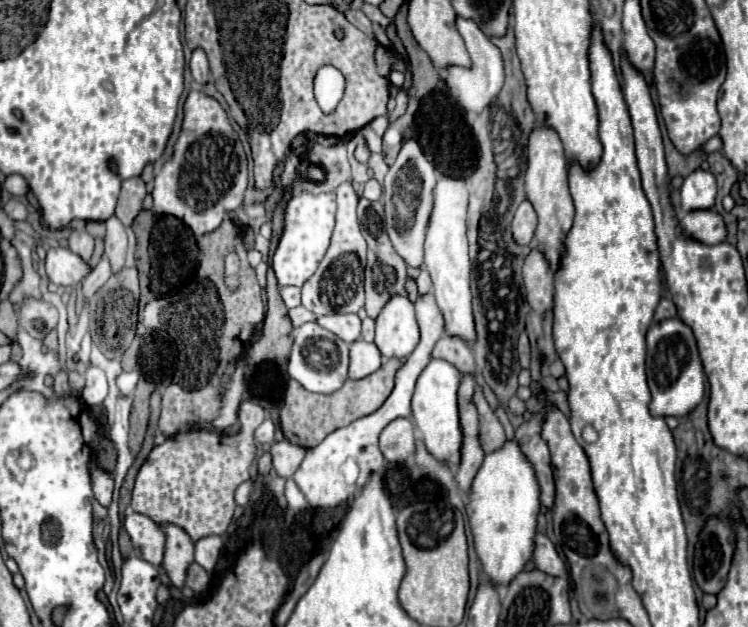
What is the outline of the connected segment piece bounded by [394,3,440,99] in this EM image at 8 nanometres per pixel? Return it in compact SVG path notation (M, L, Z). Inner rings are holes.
M406 3L400 7L400 11L394 17L394 25L398 31L400 41L406 47L408 59L410 59L410 69L412 69L412 87L410 87L410 95L416 95L416 99L422 99L424 95L428 95L440 81L438 71L434 69L430 57L426 51L422 51L422 47L416 43L408 23L406 23Z

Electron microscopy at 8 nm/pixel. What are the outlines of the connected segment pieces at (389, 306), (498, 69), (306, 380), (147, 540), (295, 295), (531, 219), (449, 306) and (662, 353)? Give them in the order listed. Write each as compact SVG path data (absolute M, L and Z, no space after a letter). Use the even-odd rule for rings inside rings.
M392 295L376 317L376 347L384 357L406 357L418 345L420 331L414 305L406 295Z
M456 17L456 29L462 35L466 49L470 53L472 65L470 67L456 67L450 65L446 69L446 83L450 87L450 91L456 95L458 103L466 109L472 111L476 115L480 115L486 107L490 107L492 101L496 101L502 85L504 85L504 59L500 49L490 41L490 37L478 27L476 21L472 19L464 19L464 17Z
M304 323L294 331L294 347L288 363L288 375L304 389L314 393L334 393L348 379L348 343L318 323Z
M128 511L124 521L126 531L132 537L132 543L142 549L142 559L154 563L156 567L162 563L164 555L164 533L162 529L146 515Z
M282 287L280 293L282 293L286 307L298 307L300 305L300 287Z
M522 201L512 219L512 237L518 245L530 245L536 231L536 213L530 201Z
M440 173L434 187L434 205L428 219L426 241L424 241L424 269L430 273L434 283L434 295L438 307L446 319L446 333L458 335L464 341L474 341L474 317L472 317L472 295L470 295L470 259L466 239L466 211L468 211L468 189L462 177Z
M678 317L664 319L662 323L654 323L650 327L646 343L648 343L646 375L648 375L648 387L650 387L650 393L652 393L650 413L654 417L668 417L668 415L684 417L684 415L688 415L704 399L704 371L702 371L702 361L700 361L700 355L698 355L698 347L696 347L696 339L694 339L692 329L688 325L684 325Z

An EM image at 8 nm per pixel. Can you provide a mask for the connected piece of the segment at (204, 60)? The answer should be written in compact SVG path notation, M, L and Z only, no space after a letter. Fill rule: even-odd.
M200 47L192 53L190 69L192 69L192 75L194 75L196 83L206 83L208 81L208 57Z

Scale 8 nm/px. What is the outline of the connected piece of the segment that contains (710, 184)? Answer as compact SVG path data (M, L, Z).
M696 169L690 173L680 189L680 207L684 211L712 209L716 199L716 179L710 171Z

